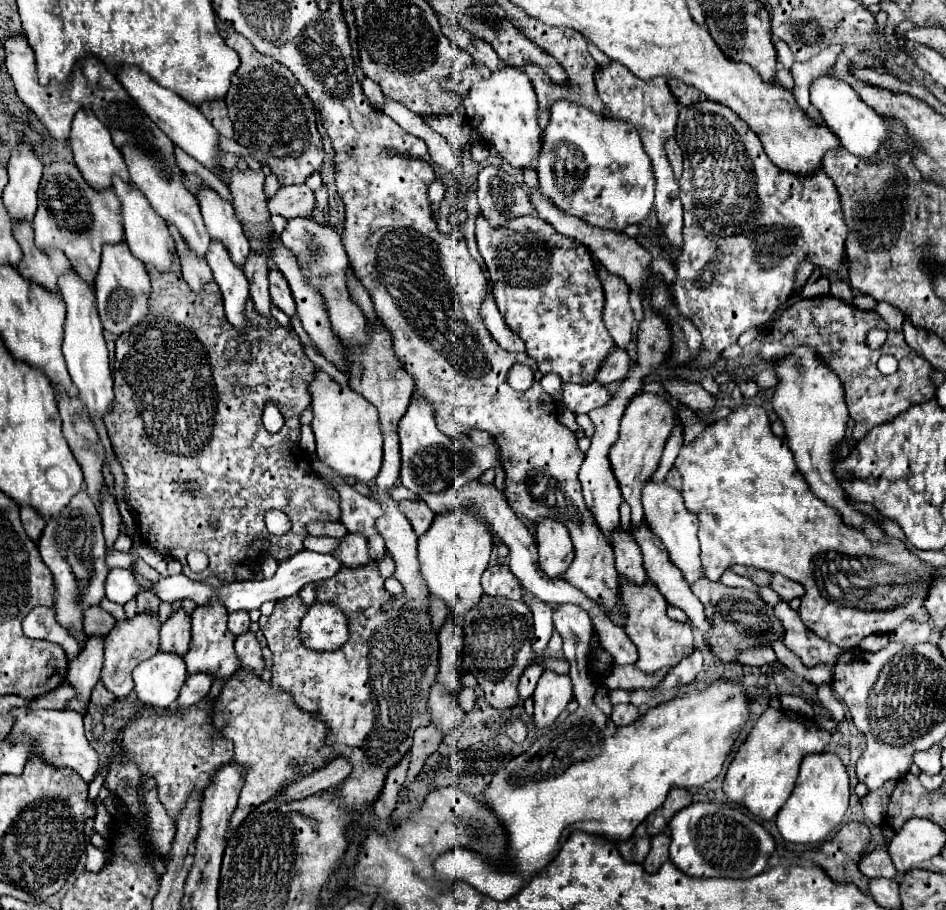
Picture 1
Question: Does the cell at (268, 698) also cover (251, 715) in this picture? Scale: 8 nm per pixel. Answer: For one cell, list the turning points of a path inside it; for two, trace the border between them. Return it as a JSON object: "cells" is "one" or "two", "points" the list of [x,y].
{"cells":"one","points":[[259,709]]}

